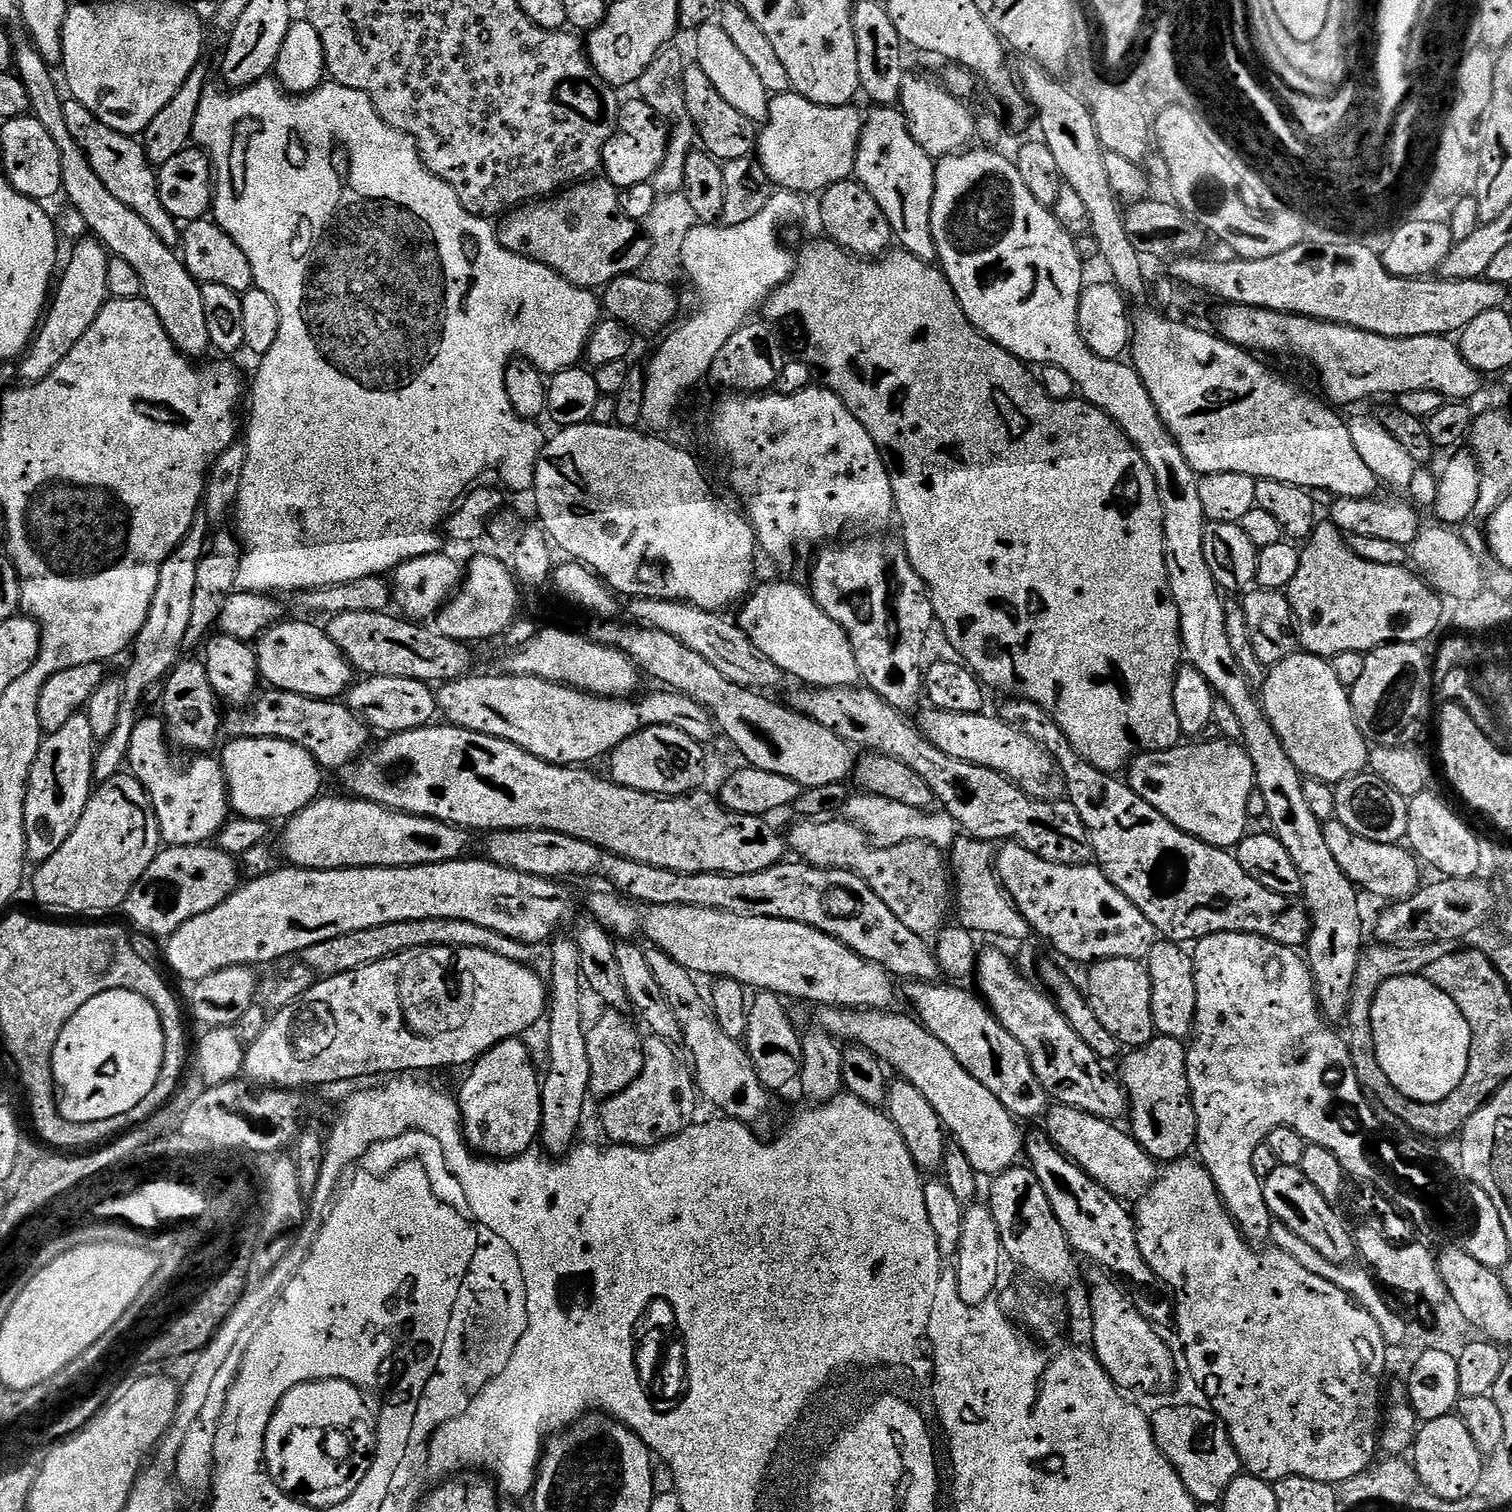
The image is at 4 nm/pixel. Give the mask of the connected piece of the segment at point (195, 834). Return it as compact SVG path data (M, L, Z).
M159 715L137 719L130 738L127 767L137 782L148 791L154 806L160 838L165 845L177 848L187 844L207 845L230 818L228 783L224 766L215 755L200 754L185 768L172 768L172 752L166 725Z

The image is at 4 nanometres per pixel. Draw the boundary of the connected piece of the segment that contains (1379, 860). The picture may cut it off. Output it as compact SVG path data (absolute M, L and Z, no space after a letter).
M1335 818L1323 821L1323 825L1326 843L1330 845L1330 854L1334 854L1338 866L1342 866L1346 878L1350 878L1357 889L1364 891L1365 888L1370 895L1381 896L1384 902L1395 902L1413 896L1416 889L1421 887L1421 865L1407 847L1370 842L1370 838L1362 838L1362 834L1346 830L1346 826L1342 826L1342 822Z

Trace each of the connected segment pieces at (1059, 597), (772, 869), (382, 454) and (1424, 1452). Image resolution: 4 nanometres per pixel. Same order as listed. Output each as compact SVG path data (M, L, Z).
M825 239L823 243L808 244L801 252L798 252L796 268L790 274L790 278L781 288L773 290L771 296L764 301L762 305L763 319L779 326L782 332L782 327L784 327L785 333L783 332L783 335L785 337L788 335L792 339L792 344L801 352L799 355L804 363L811 365L817 373L824 372L823 383L835 396L839 396L843 404L850 410L850 414L854 414L854 418L858 418L858 422L862 422L862 426L866 426L866 434L870 434L870 438L874 438L874 442L880 451L880 457L884 459L884 465L890 474L890 486L896 499L896 516L898 517L898 524L900 520L901 530L904 531L902 543L908 555L908 560L928 588L928 593L932 599L932 615L935 623L938 625L939 631L940 628L944 631L949 646L961 657L956 656L971 669L981 685L989 684L990 687L997 688L1000 692L1008 692L1004 694L1009 697L1029 700L1038 706L1042 706L1042 710L1046 710L1046 714L1050 714L1050 718L1054 718L1054 722L1058 722L1062 734L1066 734L1066 738L1070 738L1070 746L1074 746L1077 754L1086 762L1090 762L1090 766L1094 766L1098 770L1109 774L1120 774L1131 765L1137 756L1143 753L1165 752L1168 748L1177 747L1181 743L1182 733L1178 726L1178 714L1174 714L1174 682L1182 667L1184 643L1180 637L1178 606L1174 602L1174 594L1170 590L1170 582L1166 574L1164 511L1162 510L1162 502L1158 498L1156 479L1150 470L1150 466L1146 466L1142 454L1130 443L1127 434L1102 409L1095 408L1094 405L1083 398L1070 400L1050 398L1050 394L1046 394L1046 390L1040 384L1037 373L1029 365L1018 357L1010 355L1005 348L998 346L993 340L983 336L966 318L966 314L962 310L950 282L944 277L943 271L935 263L919 260L914 254L903 250L889 251L883 259L877 262L872 258L861 258L852 255L845 248L836 245L833 240Z
M499 829L493 831L486 844L485 855L487 859L491 860L493 864L502 865L504 868L513 869L518 873L526 873L531 876L538 876L544 879L565 879L564 876L594 876L602 880L606 880L609 887L612 887L617 893L624 895L627 899L636 902L641 902L644 905L697 905L699 908L713 908L714 910L722 910L730 914L742 914L743 916L753 916L754 918L782 918L790 922L802 922L806 926L810 926L814 930L822 930L822 934L830 934L830 938L838 938L838 942L845 944L850 950L854 950L854 954L858 954L862 958L866 958L871 964L877 964L886 969L887 972L892 973L893 977L899 978L904 982L911 982L914 980L927 980L929 982L936 982L941 979L942 973L940 970L940 963L936 961L936 953L933 945L929 943L925 937L914 934L914 930L903 924L898 919L894 910L890 910L890 906L886 906L886 902L882 902L882 898L878 898L878 894L874 894L874 890L870 890L870 886L860 876L859 872L849 872L846 868L816 868L813 864L806 864L803 862L796 862L797 864L788 864L789 862L781 862L770 866L766 870L758 870L754 874L738 874L731 876L730 874L722 874L721 872L697 872L694 875L686 875L684 873L668 871L665 868L650 866L648 863L634 862L632 859L624 859L621 856L614 855L612 852L606 851L604 848L596 847L593 843L588 843L585 840L574 838L572 835L558 834L556 831L538 831L536 829Z
M265 78L265 79L263 79L263 80L259 80L259 82L257 82L257 84L251 84L251 86L250 86L250 87L249 87L249 88L241 88L241 89L239 89L239 90L236 90L236 91L233 91L233 92L232 92L232 93L231 93L231 94L229 94L229 93L228 93L228 92L227 92L227 91L224 91L224 92L215 92L215 90L212 90L212 91L209 91L209 92L208 92L208 93L207 93L207 94L205 94L205 96L204 96L204 97L203 97L203 98L202 98L202 102L201 102L201 103L200 103L200 105L199 105L199 106L198 106L198 118L194 118L194 130L193 130L193 131L192 131L192 138L193 138L193 141L195 141L195 143L196 143L196 144L197 144L197 145L199 145L199 147L200 147L200 148L201 148L201 149L203 149L203 151L204 151L204 152L205 152L205 153L206 153L206 155L207 155L207 157L208 157L208 159L209 159L209 160L211 160L211 161L212 161L212 166L213 166L213 169L214 169L214 199L213 199L213 201L212 201L212 212L213 212L213 213L214 213L214 219L215 219L215 221L216 221L216 223L217 223L217 224L219 224L219 225L220 225L220 228L221 228L221 229L222 229L222 231L224 231L224 232L225 232L225 233L226 233L226 234L230 234L230 238L234 238L234 242L238 242L238 246L242 246L242 254L246 254L246 258L250 258L250 270L251 270L251 271L252 271L252 278L253 278L253 281L254 281L254 284L255 284L255 287L258 287L258 288L261 288L261 289L262 289L262 290L263 290L263 291L264 291L264 292L265 292L265 293L266 293L266 294L270 294L270 298L274 298L274 302L275 302L275 303L276 303L276 305L277 305L277 306L278 306L278 314L279 314L279 315L280 315L280 325L279 325L279 326L278 326L278 336L277 336L277 337L276 337L276 339L275 339L275 341L274 341L274 346L272 346L272 347L270 347L270 350L269 350L269 352L268 352L268 353L266 353L266 354L264 354L264 355L263 355L263 356L262 356L262 359L261 359L261 360L260 360L260 361L259 361L259 362L261 362L261 364L260 364L260 369L258 369L258 370L257 370L257 372L256 372L256 381L254 381L254 382L253 382L253 384L252 384L252 381L251 381L251 384L250 384L250 400L251 400L251 396L252 396L252 417L250 417L250 418L249 418L249 420L248 420L248 440L247 440L247 439L246 439L246 447L247 447L247 450L248 450L248 453L247 453L247 454L246 454L246 470L245 470L245 471L244 471L244 472L243 472L243 473L242 473L242 490L238 490L238 498L237 498L237 499L236 499L236 506L235 506L235 509L234 509L234 521L235 521L235 520L236 520L236 528L237 528L237 529L236 529L236 528L235 528L235 531L236 531L236 532L237 532L237 533L238 533L238 539L239 539L239 542L240 542L240 544L241 544L241 545L242 545L242 548L243 548L243 551L241 551L241 553L240 553L240 565L239 565L239 566L238 566L238 570L237 570L237 578L236 578L236 582L235 582L235 587L236 587L236 588L237 588L237 589L240 589L240 590L243 590L243 591L246 591L246 592L262 592L262 593L265 593L265 594L280 594L280 593L276 593L276 592L289 592L289 594L295 594L295 593L297 593L297 592L309 592L309 591L310 591L310 590L314 590L314 589L315 589L315 588L329 588L329 587L330 587L330 586L338 586L338 585L339 585L339 584L345 584L345 583L346 583L346 582L358 582L358 578L370 578L370 577L371 577L371 576L384 576L384 575L385 575L385 574L392 574L392 573L395 573L395 570L396 570L396 567L397 567L397 566L399 566L399 565L400 565L400 564L404 564L404 563L406 563L406 561L408 561L408 560L413 560L413 559L414 559L414 558L422 558L422 557L423 557L423 556L434 556L434 555L437 555L437 553L439 553L439 552L440 552L440 551L441 551L441 548L440 548L440 536L441 536L441 540L442 540L442 532L441 532L441 529L443 529L443 528L444 528L444 527L445 527L445 524L446 524L446 521L447 521L447 519L448 519L448 517L449 517L449 516L451 516L451 514L452 514L452 510L453 510L453 508L455 508L455 507L456 507L456 505L457 505L457 503L458 503L458 502L459 502L459 501L461 501L461 500L463 500L463 499L464 499L464 497L465 497L465 495L466 495L466 493L467 493L467 492L468 492L468 491L469 491L469 489L471 489L471 488L472 488L472 487L473 487L473 485L475 485L475 484L476 484L476 483L477 483L477 481L479 481L479 480L476 480L476 479L478 479L478 478L479 478L479 476L480 476L480 475L482 475L482 474L483 474L483 472L484 472L484 471L486 471L486 470L487 470L487 468L500 468L500 476L501 476L501 478L502 478L502 479L504 479L504 480L505 480L505 482L506 482L506 483L508 483L508 484L509 484L509 486L510 486L510 487L512 487L512 488L513 488L513 490L514 490L514 491L516 491L516 492L528 492L528 493L531 493L531 492L532 492L532 491L533 491L533 489L535 489L535 487L536 487L536 467L537 467L537 466L538 466L538 458L539 458L539 457L540 457L540 449L541 449L541 447L542 447L542 439L541 439L541 440L540 440L540 432L539 432L539 430L538 430L538 429L536 429L536 426L538 426L538 424L537 424L537 421L536 421L536 420L523 420L523 418L521 418L521 416L520 416L520 415L519 415L519 414L517 414L517 412L516 412L516 411L515 411L515 410L514 410L514 406L510 406L510 398L509 398L509 397L508 397L508 395L507 395L507 394L506 394L506 370L507 370L507 369L508 369L508 364L509 364L509 362L510 362L510 361L511 361L511 360L513 360L513 358L537 358L537 357L536 357L536 356L580 356L580 357L583 357L583 356L584 356L584 355L585 355L585 352L586 352L586 349L587 349L587 347L588 347L588 340L589 340L589 338L590 338L590 337L592 337L592 332L593 332L593 331L594 331L594 330L595 330L595 329L596 329L596 325L597 325L597 324L599 324L599 323L600 323L600 321L601 321L601 319L602 319L602 304L601 304L601 301L600 301L600 300L599 300L599 299L598 299L598 296L597 296L597 293L596 293L596 292L595 292L595 291L592 291L592 290L589 290L589 289L587 289L587 288L579 288L579 287L578 287L578 286L574 286L574 285L573 285L573 284L571 284L571 283L570 283L570 282L566 282L566 281L565 281L565 280L563 280L563 279L562 279L562 278L561 278L561 276L560 276L560 275L558 275L558 274L557 274L557 272L555 272L555 271L554 271L554 270L550 270L550 269L549 269L549 268L548 268L548 267L547 267L547 266L545 266L545 265L544 265L544 264L539 264L539 263L538 263L538 262L534 262L534 261L533 261L533 260L527 260L527 259L526 259L526 258L522 258L522 257L521 257L521 256L519 256L519 255L518 255L518 254L514 254L514 253L513 253L513 252L511 252L511 251L510 251L510 250L506 250L506 249L505 249L505 248L504 248L504 247L503 247L503 246L501 246L501 245L500 245L500 243L499 243L499 242L498 242L498 238L497 238L497 237L496 237L496 230L495 230L495 227L493 227L493 225L492 225L492 224L491 224L491 223L489 223L489 221L488 221L488 220L487 220L487 219L485 219L485 217L482 217L482 216L475 216L475 215L474 215L474 214L470 214L470 213L469 213L469 212L467 212L467 210L465 210L465 208L464 208L464 207L462 207L462 206L461 206L461 205L460 205L460 199L459 199L459 198L458 198L458 194L454 194L454 190L453 190L453 189L452 189L452 188L451 188L451 187L450 187L450 186L449 186L449 184L447 184L447 183L446 183L446 182L442 182L442 181L441 181L441 180L440 180L440 179L438 179L438 178L437 178L437 177L436 177L436 176L435 176L435 175L434 175L434 174L433 174L433 173L432 173L432 172L431 172L431 170L429 170L429 169L428 169L428 168L426 168L426 167L424 167L424 163L423 163L423 162L421 162L421 161L420 161L420 151L418 151L418 150L417 150L417 148L416 148L416 140L415 140L415 139L414 139L414 137L413 137L413 136L408 136L408 135L407 135L407 134L405 134L405 133L404 133L404 132L399 132L399 131L398 131L398 130L394 130L394 129L393 129L393 128L392 128L392 127L390 127L390 125L389 125L389 124L387 124L387 122L385 122L385 121L384 121L384 120L383 120L383 119L382 119L382 117L380 117L380 115L378 115L378 113L376 113L376 111L375 111L375 110L374 110L374 102L373 102L373 101L372 101L372 100L371 100L371 98L370 98L370 97L368 97L368 96L367 96L367 95L366 95L366 94L362 94L362 93L361 93L361 92L359 92L359 91L358 91L358 90L350 90L350 89L349 89L349 88L344 88L344 87L342 87L342 86L341 86L341 85L340 85L340 84L338 84L338 83L335 83L335 82L325 82L325 83L323 83L323 84L321 84L321 85L320 85L320 87L319 87L319 88L316 88L316 89L315 89L315 90L313 90L313 92L310 92L310 93L307 93L307 94L300 94L300 95L296 95L296 94L292 94L292 95L289 95L289 93L287 93L287 92L285 92L285 90L284 90L284 88L283 88L283 87L282 87L282 86L281 86L281 85L280 85L280 82L279 82L279 80L277 80L277 79L275 79L275 78Z
M1456 1414L1423 1421L1416 1433L1416 1442L1410 1449L1410 1460L1420 1481L1443 1500L1465 1500L1468 1496L1476 1495L1485 1459L1485 1453L1474 1446L1470 1430L1466 1430Z

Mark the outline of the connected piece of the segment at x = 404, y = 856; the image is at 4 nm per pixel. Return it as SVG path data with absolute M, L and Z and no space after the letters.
M326 796L313 800L283 825L280 844L289 865L318 872L331 868L417 868L445 864L467 853L469 833L457 824L399 812L372 800Z

